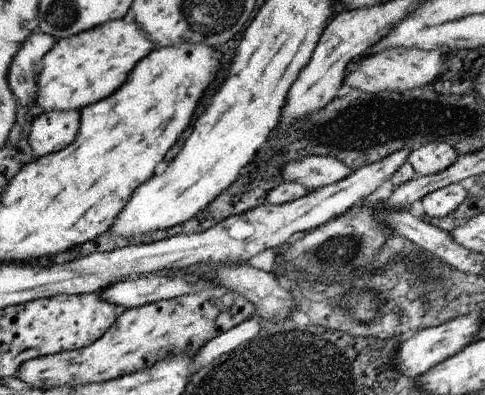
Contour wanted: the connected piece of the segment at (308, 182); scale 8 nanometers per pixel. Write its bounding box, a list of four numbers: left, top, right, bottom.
[279,156,349,188]

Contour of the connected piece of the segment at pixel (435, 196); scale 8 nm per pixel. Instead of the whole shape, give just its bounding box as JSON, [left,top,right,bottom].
[419,184,469,218]

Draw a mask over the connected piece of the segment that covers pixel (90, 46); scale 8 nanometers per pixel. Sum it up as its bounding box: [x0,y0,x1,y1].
[35,18,155,112]

